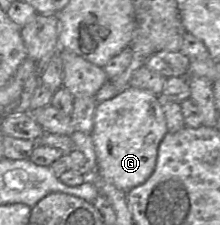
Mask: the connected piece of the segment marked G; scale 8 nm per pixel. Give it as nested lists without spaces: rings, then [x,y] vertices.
[[[132,86],[119,90],[116,96],[96,105],[91,139],[97,171],[108,183],[128,192],[144,183],[153,173],[158,146],[167,132],[163,105],[158,95]]]

